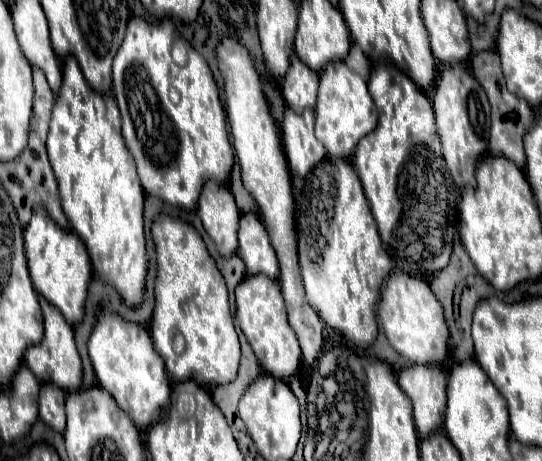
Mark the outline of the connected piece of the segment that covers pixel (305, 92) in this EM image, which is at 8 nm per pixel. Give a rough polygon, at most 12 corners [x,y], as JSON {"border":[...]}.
{"border":[[293,54],[281,80],[287,104],[297,112],[313,108],[317,72]]}

